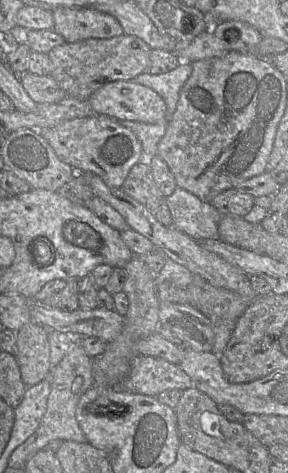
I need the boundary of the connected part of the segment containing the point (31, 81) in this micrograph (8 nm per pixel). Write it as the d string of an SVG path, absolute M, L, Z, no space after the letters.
M25 71L17 75L24 90L37 105L59 102L67 96L50 74L37 75Z

